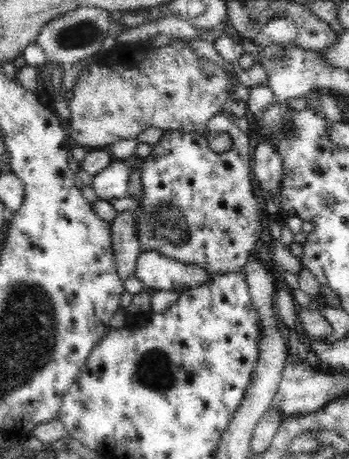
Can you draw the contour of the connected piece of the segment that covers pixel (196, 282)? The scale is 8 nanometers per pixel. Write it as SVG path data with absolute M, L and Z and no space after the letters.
M142 251L137 260L134 274L142 281L145 290L190 290L202 286L209 278L209 272L200 265L183 263L170 259L158 251Z

